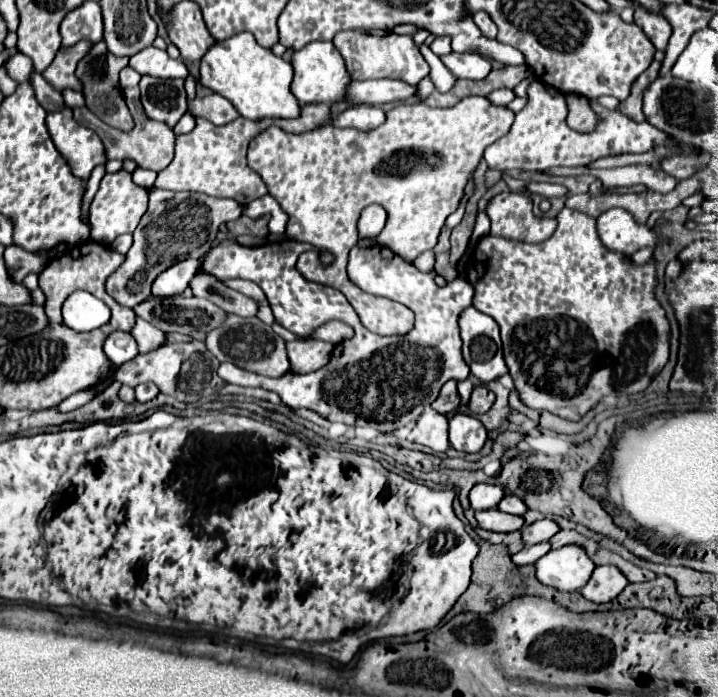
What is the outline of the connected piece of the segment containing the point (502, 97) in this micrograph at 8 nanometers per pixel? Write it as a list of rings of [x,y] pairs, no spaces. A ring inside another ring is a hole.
[[[498,90],[498,92],[490,92],[488,100],[492,100],[492,104],[500,104],[506,106],[510,100],[514,100],[514,92],[512,90]]]

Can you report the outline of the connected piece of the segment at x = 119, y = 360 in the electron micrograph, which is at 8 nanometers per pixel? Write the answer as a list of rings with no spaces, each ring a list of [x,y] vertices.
[[[116,330],[106,338],[104,354],[113,366],[120,366],[138,354],[138,344],[130,332]]]

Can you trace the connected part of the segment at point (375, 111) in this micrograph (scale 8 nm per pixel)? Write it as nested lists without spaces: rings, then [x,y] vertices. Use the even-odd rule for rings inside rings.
[[[352,106],[352,108],[346,108],[342,114],[338,114],[332,120],[332,126],[356,128],[356,130],[368,132],[378,128],[382,120],[384,120],[384,110],[378,106]]]

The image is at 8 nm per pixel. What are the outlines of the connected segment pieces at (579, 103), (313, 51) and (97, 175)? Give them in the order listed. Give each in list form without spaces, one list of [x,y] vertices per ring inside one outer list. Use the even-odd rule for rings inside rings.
[[[566,96],[568,104],[570,104],[570,116],[568,116],[568,124],[570,128],[578,130],[578,132],[590,132],[590,128],[594,128],[596,114],[590,110],[586,98],[582,96]]]
[[[332,42],[306,44],[302,50],[296,50],[292,54],[290,64],[294,68],[294,82],[290,90],[300,104],[312,104],[312,102],[334,104],[342,100],[342,92],[346,92],[346,84],[350,84],[350,76],[346,76],[346,66],[342,64],[342,56]]]
[[[98,166],[94,172],[92,172],[90,178],[86,183],[86,191],[84,193],[84,202],[82,202],[82,222],[89,224],[89,208],[90,204],[99,188],[100,181],[104,178],[106,170],[104,166]]]

